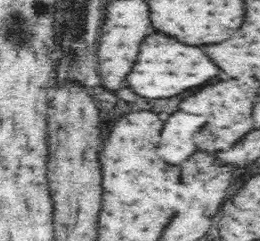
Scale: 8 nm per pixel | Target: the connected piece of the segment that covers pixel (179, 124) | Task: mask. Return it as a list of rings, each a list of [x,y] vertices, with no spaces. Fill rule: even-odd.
[[[176,111],[170,115],[162,129],[162,143],[160,143],[160,157],[170,165],[180,165],[188,155],[196,151],[192,143],[192,135],[206,123],[202,115],[186,115]]]

